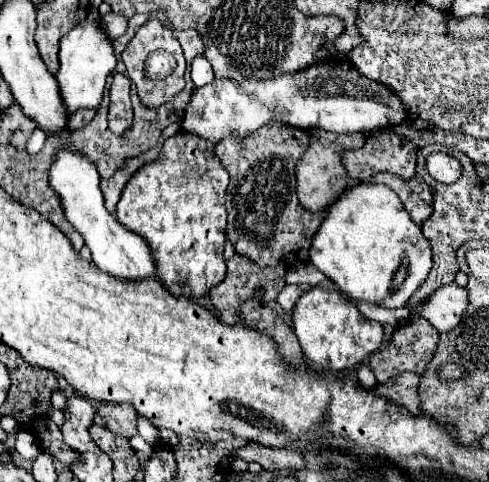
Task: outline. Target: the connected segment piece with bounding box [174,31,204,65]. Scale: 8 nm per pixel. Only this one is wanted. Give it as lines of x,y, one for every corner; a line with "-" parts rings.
174,31
176,39
180,41
182,49
184,49
184,55
188,59
188,65
192,63
194,57
202,55
204,53
204,45
202,45
202,39
196,31

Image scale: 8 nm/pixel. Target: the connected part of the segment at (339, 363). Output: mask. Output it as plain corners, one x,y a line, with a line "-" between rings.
310,287
294,307
292,325
304,355
324,371
342,373
356,369
356,365
362,363
362,359
366,359
370,353
378,351
384,341
382,325
362,317
356,305
348,301
338,289

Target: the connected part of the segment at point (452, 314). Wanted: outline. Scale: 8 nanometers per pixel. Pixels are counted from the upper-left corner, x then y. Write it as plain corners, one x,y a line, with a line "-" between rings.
448,283
438,287
426,303
422,303
416,311
418,317
430,321
440,333
454,329
458,325
464,309
468,305
468,291
456,283

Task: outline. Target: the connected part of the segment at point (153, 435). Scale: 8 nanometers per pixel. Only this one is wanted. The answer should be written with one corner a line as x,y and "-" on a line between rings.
138,419
138,431
140,431
140,435
144,437
144,441
148,441
150,445
156,445
156,443
160,443
160,431
150,423
150,421
146,421
146,419

